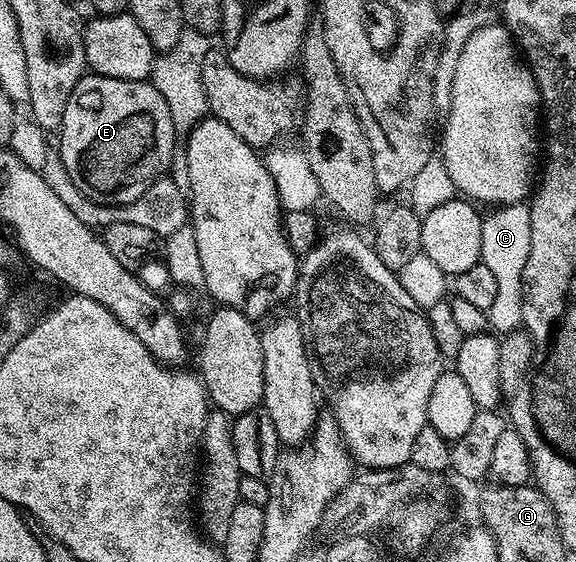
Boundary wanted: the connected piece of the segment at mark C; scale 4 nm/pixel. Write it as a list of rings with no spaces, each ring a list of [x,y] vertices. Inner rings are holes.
[[[507,203],[498,206],[490,215],[486,214],[481,221],[483,241],[481,242],[481,262],[491,269],[495,276],[496,296],[489,310],[489,325],[494,332],[508,333],[522,326],[523,317],[523,269],[527,265],[527,257],[531,253],[531,213],[525,203]]]

